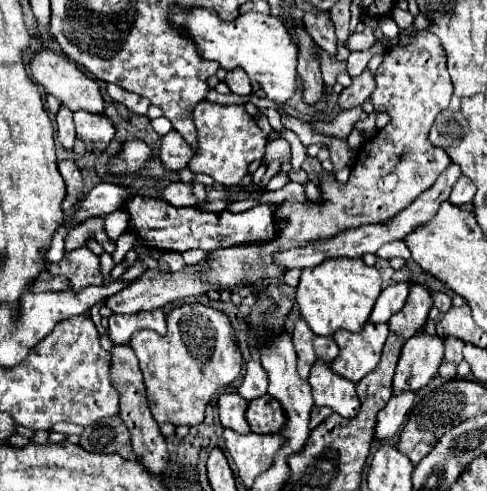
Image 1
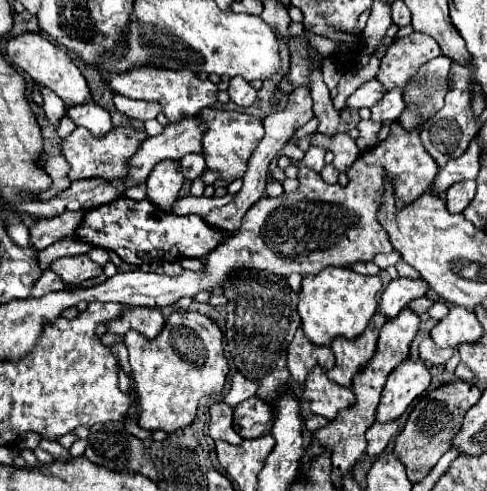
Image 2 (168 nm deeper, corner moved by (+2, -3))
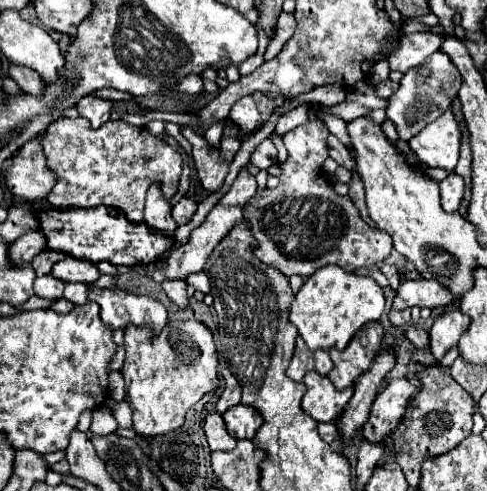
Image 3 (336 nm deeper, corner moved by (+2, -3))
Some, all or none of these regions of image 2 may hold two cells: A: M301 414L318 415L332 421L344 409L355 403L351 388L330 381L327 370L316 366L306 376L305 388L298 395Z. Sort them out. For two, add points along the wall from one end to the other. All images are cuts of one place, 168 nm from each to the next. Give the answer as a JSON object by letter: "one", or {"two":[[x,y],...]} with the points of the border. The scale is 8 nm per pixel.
{"A":"one"}

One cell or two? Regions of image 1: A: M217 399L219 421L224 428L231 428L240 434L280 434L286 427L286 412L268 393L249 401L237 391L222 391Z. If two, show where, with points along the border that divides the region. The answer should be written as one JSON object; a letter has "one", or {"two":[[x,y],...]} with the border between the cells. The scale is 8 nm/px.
{"A":{"two":[[249,401],[245,409],[245,419],[251,431]]}}

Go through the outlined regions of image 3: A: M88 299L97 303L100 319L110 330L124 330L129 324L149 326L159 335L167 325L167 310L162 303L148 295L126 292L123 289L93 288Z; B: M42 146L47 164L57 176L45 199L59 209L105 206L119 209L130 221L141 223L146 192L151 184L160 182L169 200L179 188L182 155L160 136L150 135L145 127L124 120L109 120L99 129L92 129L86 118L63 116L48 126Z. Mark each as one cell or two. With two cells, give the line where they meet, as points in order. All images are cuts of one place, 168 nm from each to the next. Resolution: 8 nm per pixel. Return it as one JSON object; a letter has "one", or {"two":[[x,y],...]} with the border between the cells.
{"A":"one","B":"one"}

